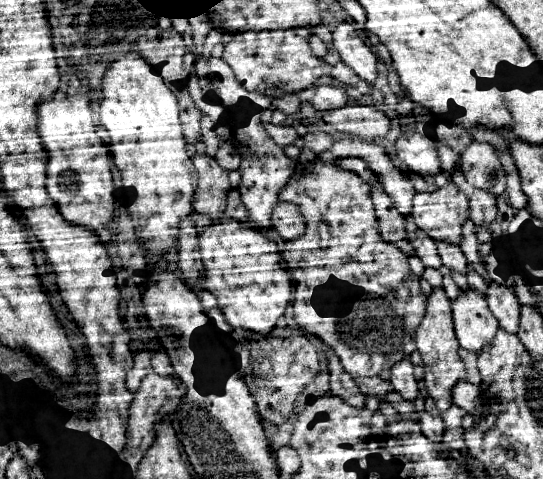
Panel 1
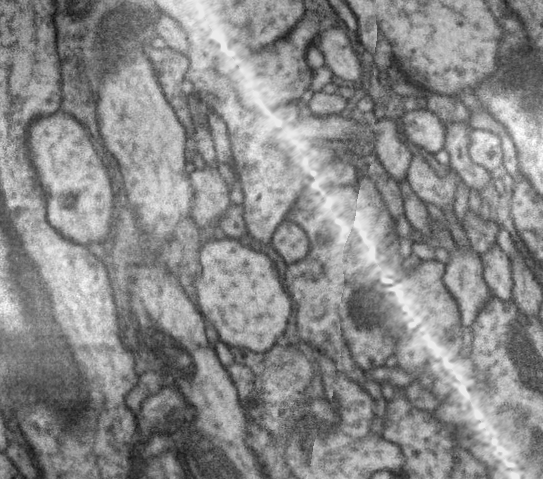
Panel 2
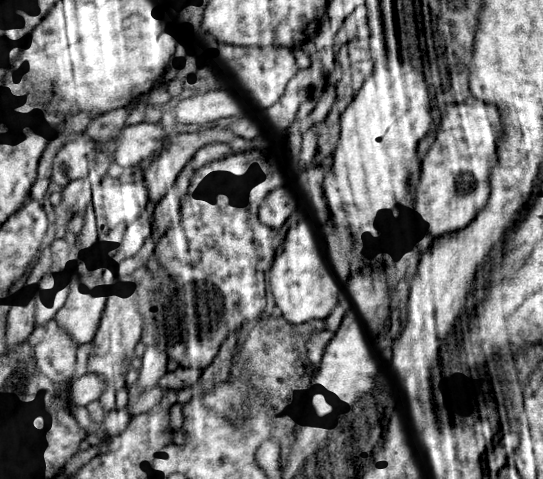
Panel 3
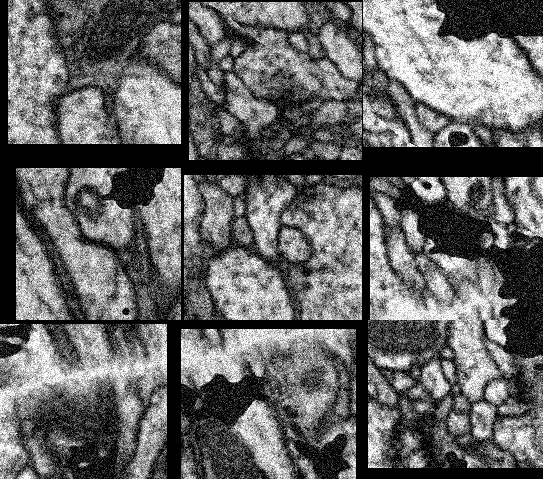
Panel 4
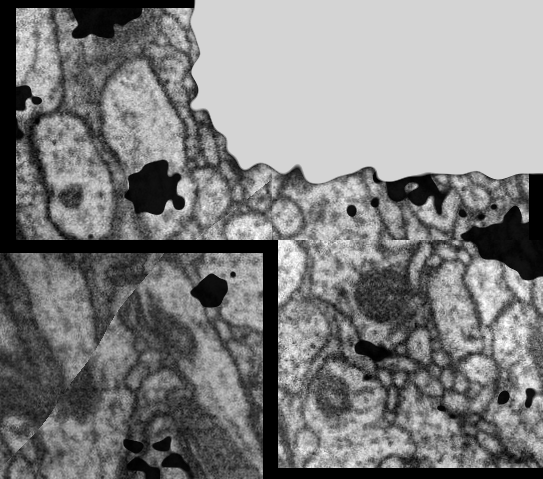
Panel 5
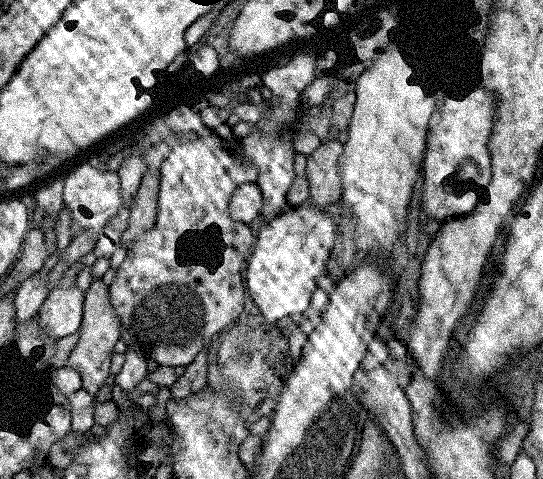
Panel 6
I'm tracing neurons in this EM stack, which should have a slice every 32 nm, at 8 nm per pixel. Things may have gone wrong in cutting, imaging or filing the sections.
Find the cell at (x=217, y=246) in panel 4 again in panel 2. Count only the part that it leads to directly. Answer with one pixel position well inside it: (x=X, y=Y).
(x=211, y=196)

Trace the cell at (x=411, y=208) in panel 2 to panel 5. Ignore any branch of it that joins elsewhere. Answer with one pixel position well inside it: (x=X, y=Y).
(x=418, y=236)

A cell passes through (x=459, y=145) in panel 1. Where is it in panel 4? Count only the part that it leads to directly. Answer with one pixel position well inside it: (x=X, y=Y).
(x=434, y=121)

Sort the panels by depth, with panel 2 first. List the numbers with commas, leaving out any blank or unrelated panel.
2, 5, 3, 1, 6, 4

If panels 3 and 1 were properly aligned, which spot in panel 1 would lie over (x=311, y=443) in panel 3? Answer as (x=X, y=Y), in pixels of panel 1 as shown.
(x=249, y=453)

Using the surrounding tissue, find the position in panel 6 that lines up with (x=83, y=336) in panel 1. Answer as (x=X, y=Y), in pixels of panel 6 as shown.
(x=456, y=330)

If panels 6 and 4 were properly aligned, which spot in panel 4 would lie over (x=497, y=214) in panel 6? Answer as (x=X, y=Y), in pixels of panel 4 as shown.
(x=59, y=239)

